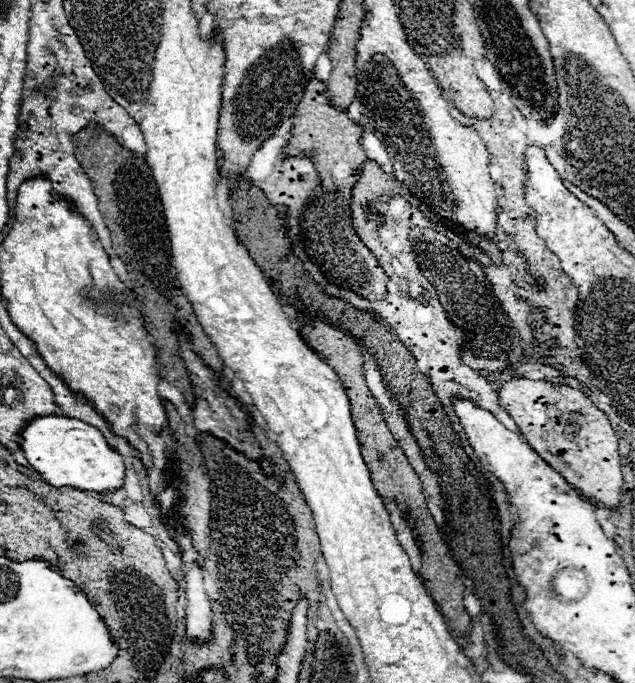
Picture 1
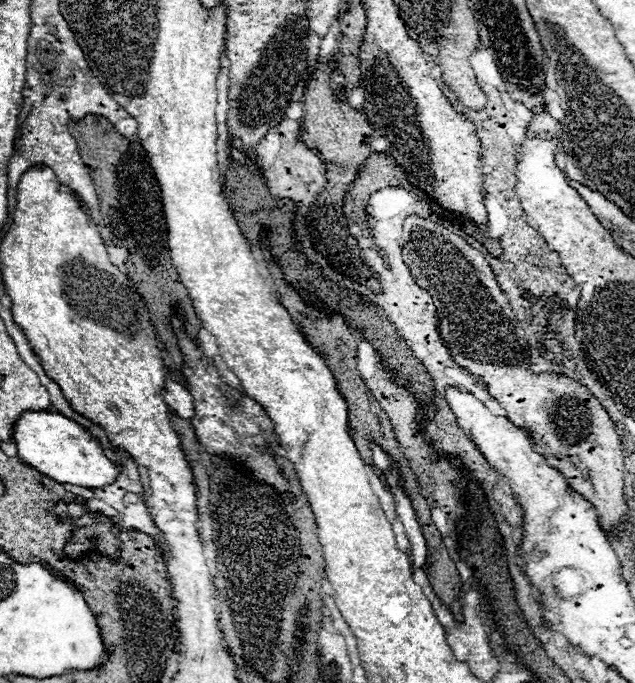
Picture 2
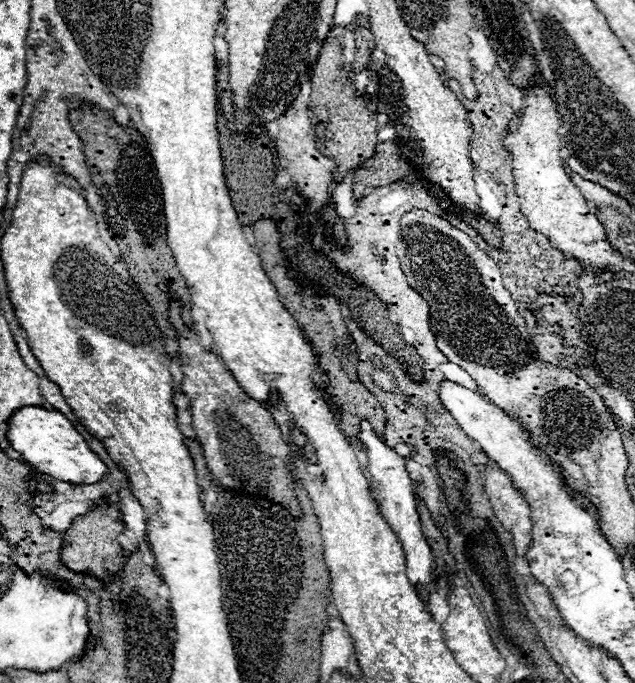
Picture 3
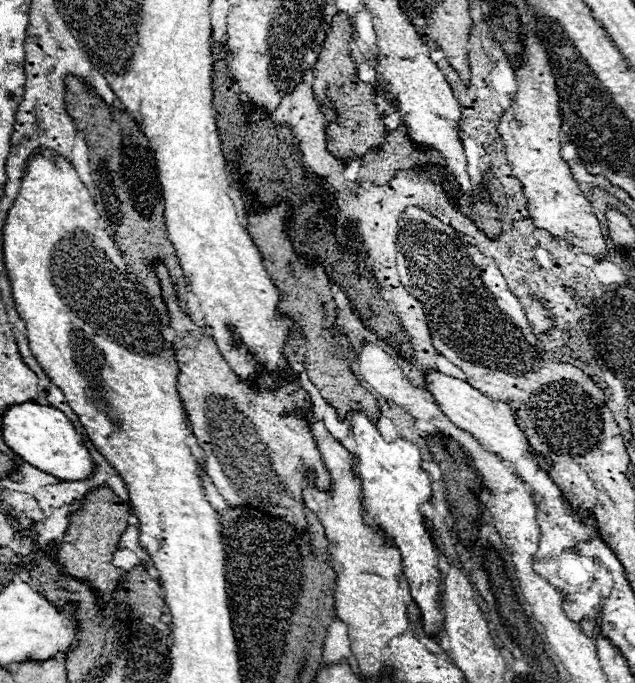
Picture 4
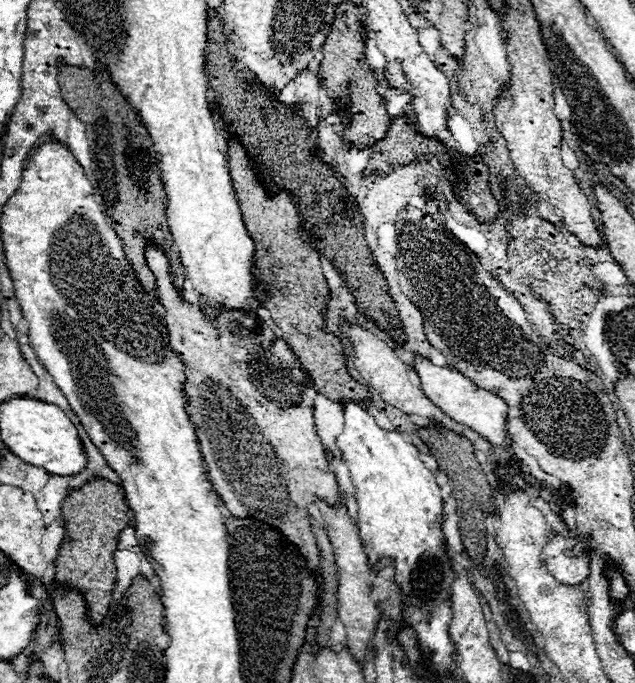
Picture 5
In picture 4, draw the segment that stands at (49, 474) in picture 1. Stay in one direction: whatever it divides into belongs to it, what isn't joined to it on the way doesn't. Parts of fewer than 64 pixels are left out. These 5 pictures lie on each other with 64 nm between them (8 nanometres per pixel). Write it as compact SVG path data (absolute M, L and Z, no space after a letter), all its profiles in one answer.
M36 402L14 404L2 414L2 436L8 448L14 450L24 462L48 472L60 480L82 480L92 474L92 458L64 412L54 406Z

